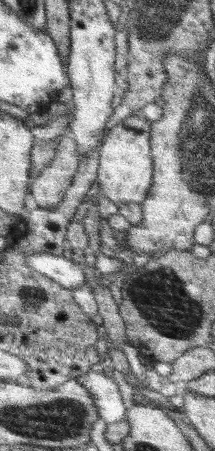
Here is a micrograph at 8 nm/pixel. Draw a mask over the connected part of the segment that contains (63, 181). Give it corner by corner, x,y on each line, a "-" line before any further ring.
69,131
61,137
60,148
52,164
42,173
36,174
32,181
32,193
42,208
60,207
66,200
71,186
75,183
81,165
80,144

